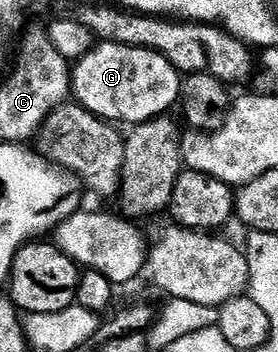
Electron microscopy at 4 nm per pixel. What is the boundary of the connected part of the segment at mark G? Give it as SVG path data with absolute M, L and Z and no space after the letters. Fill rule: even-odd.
M99 42L81 59L74 61L71 69L71 91L78 104L99 117L100 120L114 122L119 126L124 126L123 124L134 126L170 113L172 111L170 108L180 103L181 74L164 56L148 48Z

